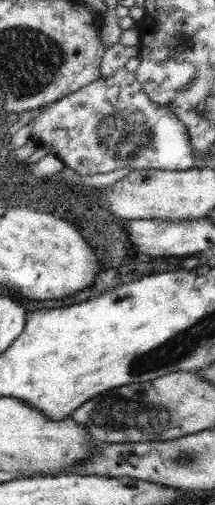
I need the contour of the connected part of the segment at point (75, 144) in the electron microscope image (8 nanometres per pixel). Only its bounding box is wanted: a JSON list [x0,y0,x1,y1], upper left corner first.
[29,66,198,175]

